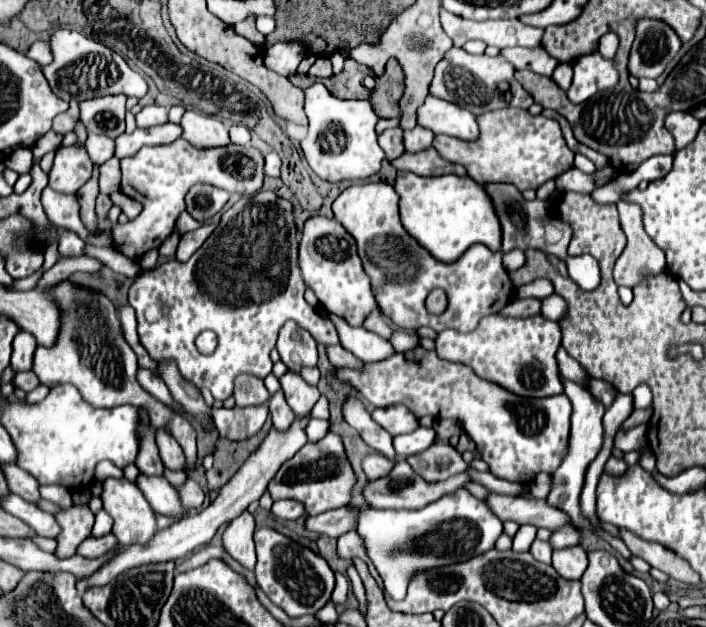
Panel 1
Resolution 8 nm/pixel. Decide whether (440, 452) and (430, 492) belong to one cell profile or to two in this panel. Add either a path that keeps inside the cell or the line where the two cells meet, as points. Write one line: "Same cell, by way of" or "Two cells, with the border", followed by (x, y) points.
Two cells, with the border (407, 460), (413, 471), (420, 475), (420, 478), (428, 482), (444, 481), (449, 477), (454, 477), (468, 470)

